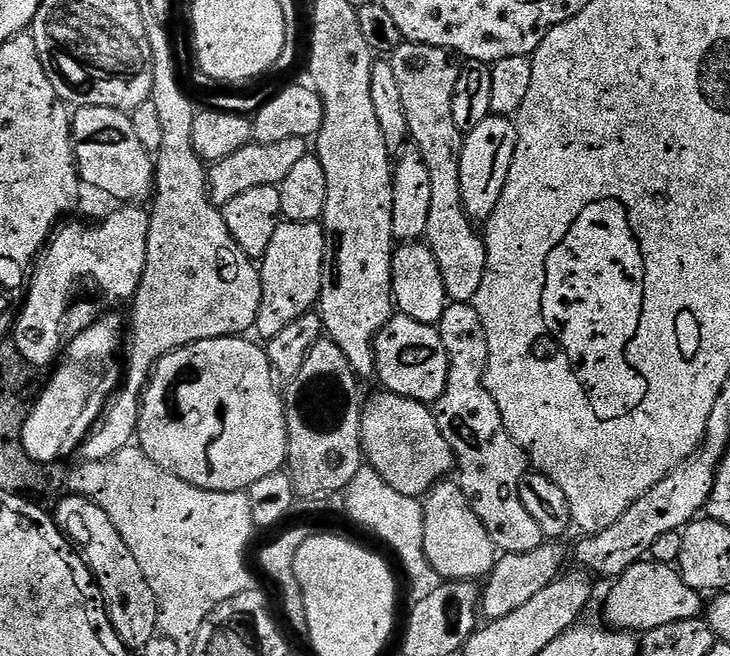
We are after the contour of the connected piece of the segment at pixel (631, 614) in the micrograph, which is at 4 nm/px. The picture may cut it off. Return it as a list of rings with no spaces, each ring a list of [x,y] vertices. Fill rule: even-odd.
[[[645,558],[630,566],[615,581],[604,604],[604,616],[613,629],[633,634],[643,634],[670,622],[686,622],[697,619],[705,611],[706,600],[681,578],[679,571],[671,564],[657,564]]]

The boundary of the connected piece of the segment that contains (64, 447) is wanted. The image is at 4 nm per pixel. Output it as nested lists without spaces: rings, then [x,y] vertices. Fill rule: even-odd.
[[[97,319],[82,334],[73,338],[71,344],[67,345],[66,356],[68,352],[68,361],[64,365],[61,363],[55,369],[56,373],[52,376],[52,381],[48,385],[43,385],[42,391],[35,397],[32,410],[28,413],[28,420],[24,423],[24,449],[26,454],[30,454],[32,460],[40,464],[49,466],[60,462],[60,459],[71,450],[72,447],[81,443],[85,435],[86,428],[83,428],[84,415],[87,414],[88,408],[99,409],[101,407],[100,399],[111,397],[115,393],[118,385],[122,380],[122,372],[118,367],[116,369],[116,355],[121,355],[122,345],[125,343],[125,333],[120,333],[120,324],[116,320]]]

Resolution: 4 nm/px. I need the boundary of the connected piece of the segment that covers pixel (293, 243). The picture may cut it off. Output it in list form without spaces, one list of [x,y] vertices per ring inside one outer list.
[[[282,222],[278,230],[274,230],[270,247],[258,264],[262,282],[262,302],[258,306],[254,332],[261,341],[274,339],[281,330],[290,326],[290,322],[302,318],[302,314],[313,311],[319,305],[325,250],[323,223]]]

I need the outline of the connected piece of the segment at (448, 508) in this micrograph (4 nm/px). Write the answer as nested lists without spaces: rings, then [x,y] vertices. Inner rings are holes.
[[[446,478],[437,481],[435,487],[423,499],[423,550],[431,568],[445,581],[485,579],[492,572],[500,551],[478,518],[465,492],[457,481]]]

